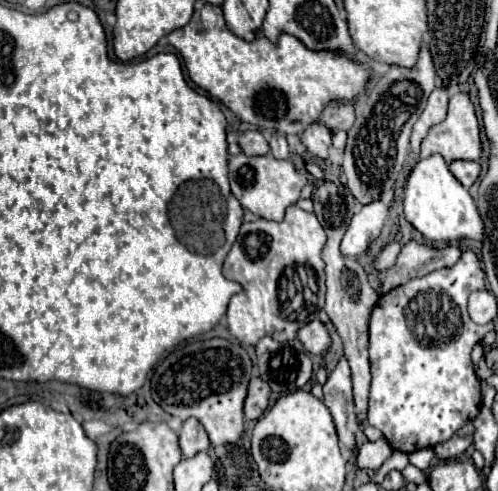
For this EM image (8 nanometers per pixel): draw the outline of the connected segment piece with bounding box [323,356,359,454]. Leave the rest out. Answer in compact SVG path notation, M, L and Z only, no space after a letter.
M345 356L339 358L335 370L329 374L323 386L323 394L325 394L325 404L335 420L339 442L345 446L345 450L353 454L357 450L359 422L357 422L353 390L351 390L351 368Z

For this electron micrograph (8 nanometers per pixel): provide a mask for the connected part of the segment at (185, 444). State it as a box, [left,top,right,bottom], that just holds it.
[179,418,211,458]

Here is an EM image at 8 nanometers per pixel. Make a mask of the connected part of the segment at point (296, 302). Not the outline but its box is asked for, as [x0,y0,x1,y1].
[223,206,325,346]

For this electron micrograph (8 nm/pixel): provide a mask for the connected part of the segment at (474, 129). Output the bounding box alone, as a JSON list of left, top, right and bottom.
[421,92,481,164]

